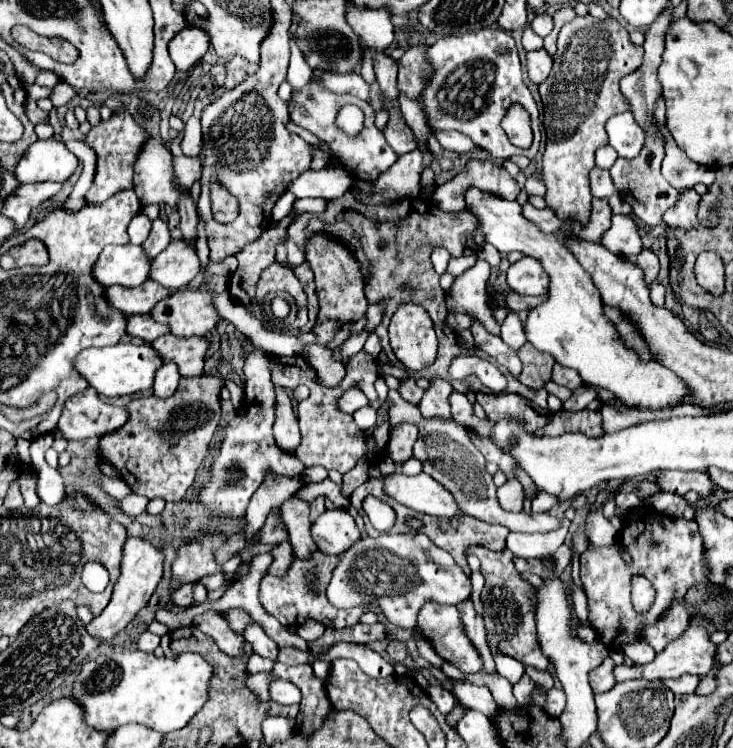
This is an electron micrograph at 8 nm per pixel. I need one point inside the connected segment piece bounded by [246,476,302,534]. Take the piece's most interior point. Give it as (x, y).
(276, 489)

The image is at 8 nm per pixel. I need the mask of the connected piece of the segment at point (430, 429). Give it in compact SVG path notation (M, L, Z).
M396 390L388 392L388 402L390 402L388 406L390 420L414 422L418 426L420 436L418 442L414 444L414 458L418 458L424 466L424 472L430 474L434 480L438 480L444 488L448 488L454 494L454 498L458 500L464 498L464 508L462 508L464 514L490 524L502 524L512 532L550 532L560 528L560 520L550 514L534 514L534 516L526 512L514 514L500 508L496 498L496 486L492 482L492 476L486 472L486 460L480 454L480 450L470 442L464 426L440 418L432 418L432 420L422 418L418 406L402 400Z

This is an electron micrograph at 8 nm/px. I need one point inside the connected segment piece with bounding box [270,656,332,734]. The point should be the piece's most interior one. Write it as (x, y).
(314, 707)

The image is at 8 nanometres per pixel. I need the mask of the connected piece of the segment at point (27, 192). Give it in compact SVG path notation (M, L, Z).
M36 182L36 184L18 186L12 192L12 196L8 196L8 200L4 200L2 214L6 218L10 218L14 222L16 232L20 232L24 228L24 222L28 220L32 208L40 206L42 202L46 202L48 198L58 194L60 188L62 188L62 184L58 184L58 182Z

